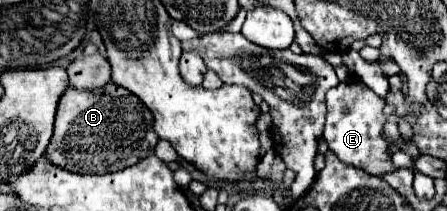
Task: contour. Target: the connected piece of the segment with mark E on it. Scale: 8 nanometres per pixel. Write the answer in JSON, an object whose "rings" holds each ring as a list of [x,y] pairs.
{"rings":[[[347,78],[337,88],[331,88],[327,92],[327,120],[323,138],[341,162],[361,168],[375,176],[395,170],[391,158],[385,156],[390,145],[383,140],[381,134],[383,124],[387,120],[383,114],[383,106],[385,100],[379,98],[373,90],[365,88],[365,84],[359,78]]]}

